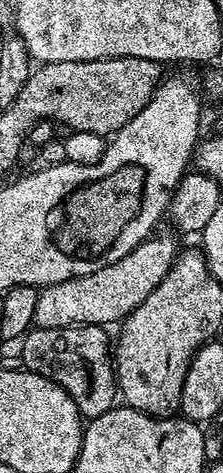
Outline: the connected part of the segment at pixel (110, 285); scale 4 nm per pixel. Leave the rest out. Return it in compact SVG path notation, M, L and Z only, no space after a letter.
M153 235L142 241L126 258L94 270L94 274L82 274L66 282L45 284L36 293L34 324L37 328L69 328L83 324L101 326L119 325L166 278L170 266L176 261L178 247L172 236Z

